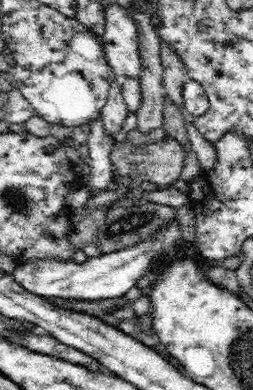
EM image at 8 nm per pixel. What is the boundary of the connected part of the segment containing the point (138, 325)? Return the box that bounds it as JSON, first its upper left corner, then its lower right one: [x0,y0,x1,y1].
[119,314,178,366]

